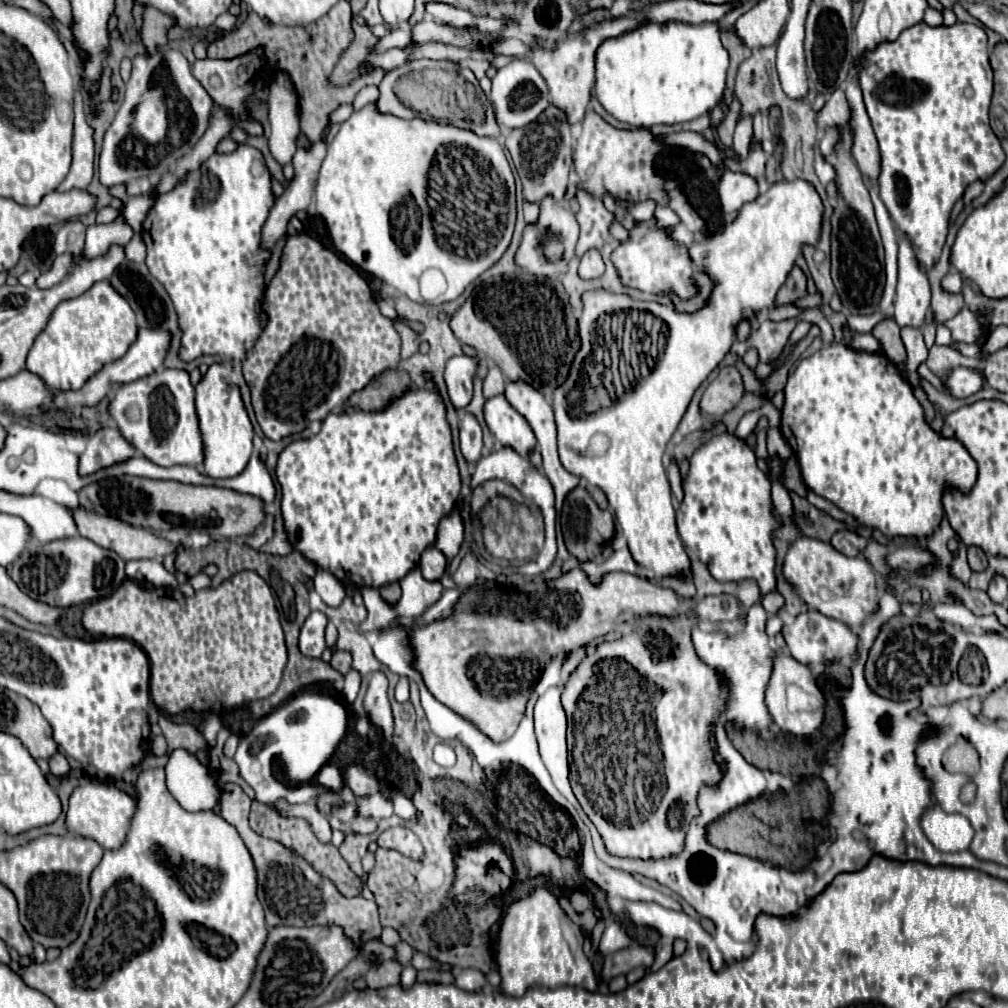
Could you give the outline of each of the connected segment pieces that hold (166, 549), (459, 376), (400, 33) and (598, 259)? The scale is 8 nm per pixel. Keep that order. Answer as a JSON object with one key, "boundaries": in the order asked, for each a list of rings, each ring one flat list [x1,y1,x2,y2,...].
{"boundaries":[[[84,507,72,509,72,517,74,517,78,533,82,537,94,541,96,545,100,545,104,549,116,551,124,561,130,561,130,559,156,559,156,561,162,561,168,553,178,551,178,543,172,543,170,539,154,535,154,533,146,531,144,527,132,527,132,525,128,525,122,519,116,519,116,517,98,515,98,513,92,513,92,511,84,509]],[[458,355,458,357,452,357,446,365,444,379,448,385,448,395,458,409,470,403,472,377,476,375,478,365,480,365,478,355]],[[402,25,402,27,398,27,396,31,388,31,374,47,372,47,372,51,386,51,386,49,390,49,390,47,402,47,402,45,406,45,406,43,410,43,412,39,410,39,410,25,406,27,406,25]],[[590,249,582,255,580,259,580,267,578,267,578,275,582,279,592,279,592,277,600,277,604,273,604,261,600,255,600,249]]]}

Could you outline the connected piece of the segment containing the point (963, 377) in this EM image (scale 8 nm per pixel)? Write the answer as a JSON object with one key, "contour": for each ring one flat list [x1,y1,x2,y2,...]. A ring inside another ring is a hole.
{"contour":[[956,367,952,369,946,379,944,379,944,387,946,391,954,397,954,399,962,399,962,397,970,397,976,391,980,391,984,385,982,373,980,371,972,371,972,369,964,369,964,367]]}

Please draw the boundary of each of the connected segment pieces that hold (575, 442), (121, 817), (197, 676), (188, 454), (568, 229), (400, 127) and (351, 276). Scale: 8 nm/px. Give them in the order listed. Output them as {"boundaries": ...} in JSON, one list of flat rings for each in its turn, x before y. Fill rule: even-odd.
{"boundaries":[[[802,179,796,181,784,181,772,185,766,193,762,193,756,201,746,203,726,225,722,231,694,241,688,247,690,261,704,269,704,273,714,281,714,289,704,303,702,309,694,313,682,313,674,311,668,305,662,305,658,301,636,301,626,293,612,293,608,289,596,289,596,291,586,291,582,293,582,315,578,319,578,327,584,327,584,357,590,357,594,341,596,341,596,319,602,313,610,311,628,311,628,309,640,309,640,311,650,311,654,317,662,319,668,325,668,335,666,335,666,347,664,353,658,357,654,371,640,379,638,385,634,387,632,393,622,395,614,405,602,407,594,413,588,415,574,415,566,395,560,393,560,389,554,393,552,407,554,407,554,417,556,417,556,429,558,429,558,453,564,469,578,477,586,477,590,485,598,485,610,503,610,509,614,511,616,521,622,527,622,535,628,541,628,547,632,551,632,557,636,563,640,563,644,569,654,571,656,577,660,575,672,575,680,571,688,571,690,561,684,551,684,543,678,535,676,529,676,513,672,507,672,497,670,497,670,485,668,477,662,465,662,455,666,449,666,443,670,441,672,433,676,431,682,415,686,413,686,407,694,395,694,391,702,385,702,381,720,365,720,361,726,357,730,351,734,339,736,339,736,327,742,321,748,321,754,313,760,313,764,307,772,309,774,299,784,285,788,273,792,271,796,257,802,251,804,243,816,243,820,237,820,221,822,221,822,201,814,187]],[[86,783,72,791,68,799,68,811,66,811,66,829,68,833,76,837,94,839,102,849,116,849,124,841,124,835,128,831,130,817,134,813,136,805,130,795,124,791,110,787,110,785,98,785,98,783]],[[242,571,224,581,218,589,202,589,196,591,194,597,186,597,180,589,172,587,140,589,128,579,110,597,88,604,82,625,94,635,124,637,138,643,150,659,150,695,162,711,172,715,184,709,194,709,198,713,214,709,222,713,264,699,276,691,286,665,284,633,272,591,254,571]],[[162,369,132,383,122,383,112,389,108,413,116,421,124,439,138,449,146,459,160,467,204,463,204,441,194,407,194,385,184,369]],[[546,195,540,201,538,221,528,223,524,227,522,243,514,255,514,261,524,273,542,275,542,277,558,277,568,271,568,263,576,257,578,235,580,235,580,227,574,213,564,203,556,201,552,195]],[[370,103,340,125,340,131,330,143,328,155,318,171,308,213,324,217,336,249,354,265,392,285,416,303,440,305,456,299,478,275,492,267,510,245,516,219,514,177,502,147,494,139,480,139,472,131,434,121,404,121,392,115,380,115,376,113,374,103],[456,151,472,157,456,159,452,157],[430,269,440,271,446,281,446,289,442,289,432,301,424,299,420,287,424,273]],[[306,233,288,235,282,257,280,257,278,271,270,279,268,287,264,287,262,297,258,301,258,309,266,313,268,321,266,321,258,341,252,347,248,347,248,351,246,351,246,359,242,361,242,373,244,373,246,385,250,387,250,393,252,393,252,407,254,407,254,413,256,413,256,421,262,427,262,433,272,441,280,441,282,437,286,437,290,433,302,431,310,421,322,421,330,411,334,411,334,407,346,407,348,395,352,391,358,391,360,387,368,385,380,371,386,371,388,367,394,369,398,365,398,361,400,361,400,337,398,337,398,333,394,329,394,323,378,311,378,305,376,305,376,301,372,297,372,291,370,291,368,283,352,269,350,263,342,261,334,251,330,251,318,239,314,239,314,237,306,235]]]}

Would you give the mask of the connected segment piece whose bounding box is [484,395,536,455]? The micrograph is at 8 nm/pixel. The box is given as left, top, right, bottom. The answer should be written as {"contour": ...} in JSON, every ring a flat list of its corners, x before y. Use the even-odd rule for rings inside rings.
{"contour":[[496,395,486,401,484,419,500,445,510,445,520,455,526,455,534,449,536,437,532,435,528,421,508,403,504,395]]}

